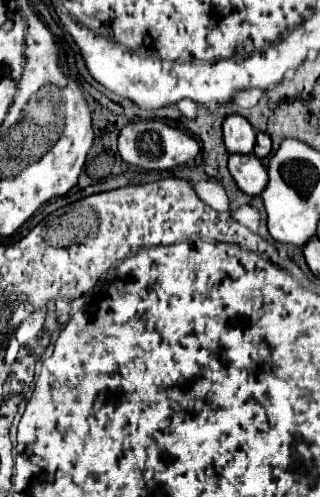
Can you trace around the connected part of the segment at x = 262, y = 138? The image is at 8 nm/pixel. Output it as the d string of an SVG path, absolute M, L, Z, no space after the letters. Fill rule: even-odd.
M258 132L258 136L256 136L256 146L254 146L254 154L256 154L258 158L266 158L270 152L272 152L270 136L264 134L264 132Z

